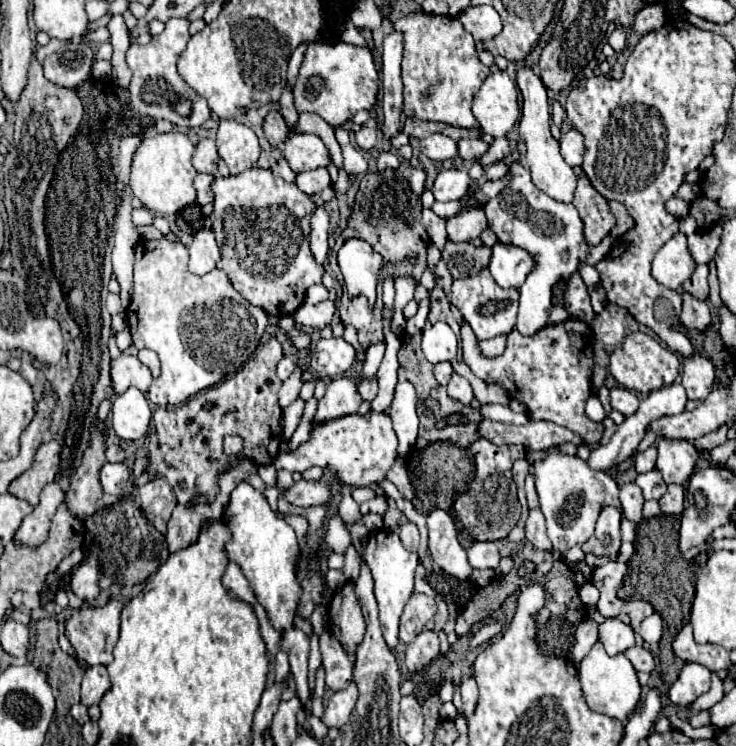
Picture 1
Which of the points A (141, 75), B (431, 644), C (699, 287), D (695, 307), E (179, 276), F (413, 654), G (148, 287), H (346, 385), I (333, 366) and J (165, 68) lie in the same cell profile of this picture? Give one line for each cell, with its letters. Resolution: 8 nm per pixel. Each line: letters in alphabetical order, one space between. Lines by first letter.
A J
B F
C
D
E G
H
I

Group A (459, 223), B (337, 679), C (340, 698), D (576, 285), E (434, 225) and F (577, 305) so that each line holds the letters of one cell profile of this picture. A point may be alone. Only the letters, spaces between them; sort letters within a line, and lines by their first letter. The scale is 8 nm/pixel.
A
B
C
D F
E

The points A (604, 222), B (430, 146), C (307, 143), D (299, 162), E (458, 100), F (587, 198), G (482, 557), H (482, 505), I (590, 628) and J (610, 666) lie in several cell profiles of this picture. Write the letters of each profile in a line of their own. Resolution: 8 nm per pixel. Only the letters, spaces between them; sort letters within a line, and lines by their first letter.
A F
B
C D
E
G
H
I
J

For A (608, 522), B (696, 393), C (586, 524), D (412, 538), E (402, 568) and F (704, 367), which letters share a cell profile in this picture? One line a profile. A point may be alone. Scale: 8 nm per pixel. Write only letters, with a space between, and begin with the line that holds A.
A
B F
C
D
E

